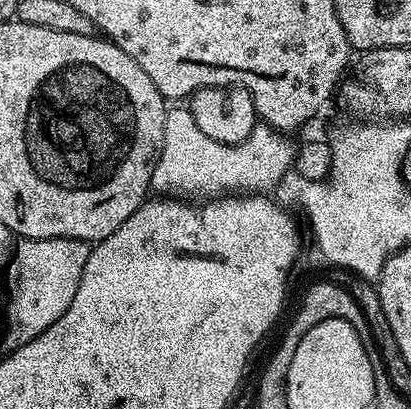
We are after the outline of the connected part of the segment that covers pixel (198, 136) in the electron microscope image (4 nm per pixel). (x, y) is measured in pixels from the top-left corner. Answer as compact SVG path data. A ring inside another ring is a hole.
M172 105L169 114L173 119L173 134L175 130L179 143L162 146L155 160L151 171L151 190L160 190L163 193L160 195L178 196L183 200L210 200L232 192L259 194L274 191L275 185L292 173L297 157L296 147L287 139L290 137L272 129L267 123L256 123L253 132L249 132L241 144L221 144L217 140L209 140L209 136L197 128L197 120L193 120L186 105Z

